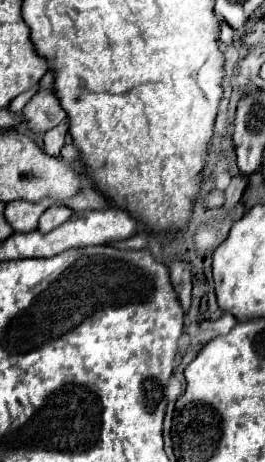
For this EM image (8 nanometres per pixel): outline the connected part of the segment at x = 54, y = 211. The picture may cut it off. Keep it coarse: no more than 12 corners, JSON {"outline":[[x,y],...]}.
{"outline":[[51,205],[39,219],[39,231],[65,223],[73,211],[65,205]]}

